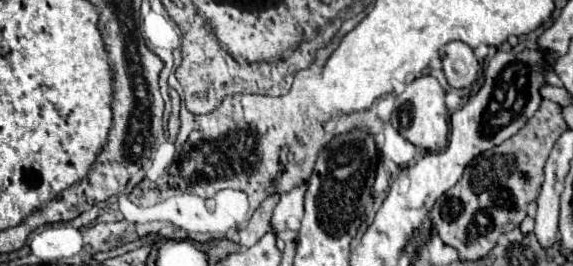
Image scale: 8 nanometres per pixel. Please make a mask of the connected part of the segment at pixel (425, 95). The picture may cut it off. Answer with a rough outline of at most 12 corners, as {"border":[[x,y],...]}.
{"border":[[434,76],[396,96],[392,126],[414,146],[448,144],[448,108]]}

